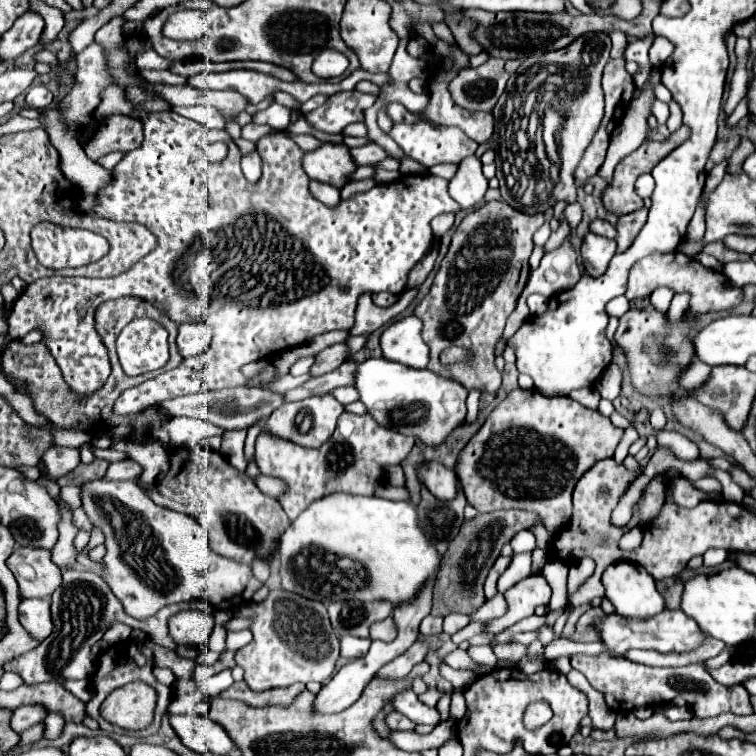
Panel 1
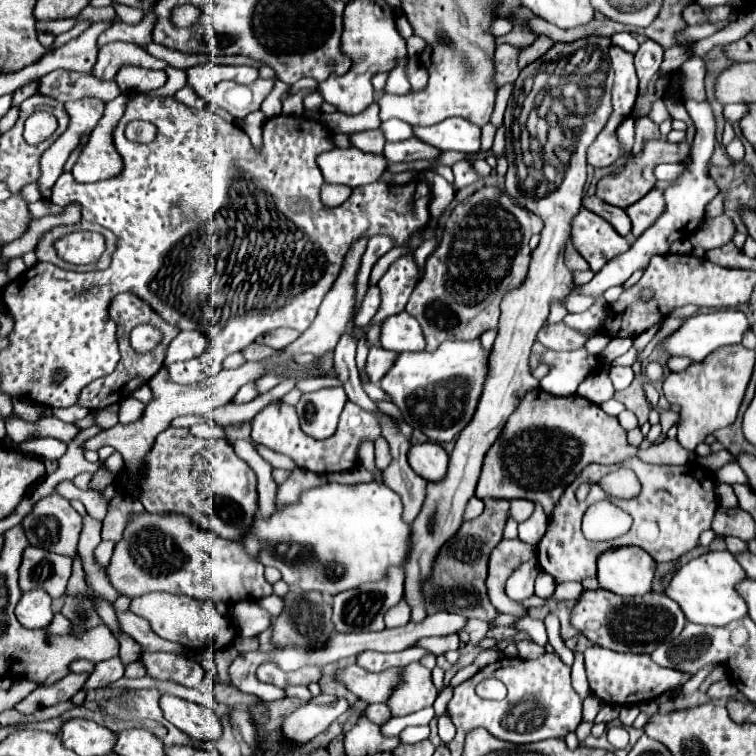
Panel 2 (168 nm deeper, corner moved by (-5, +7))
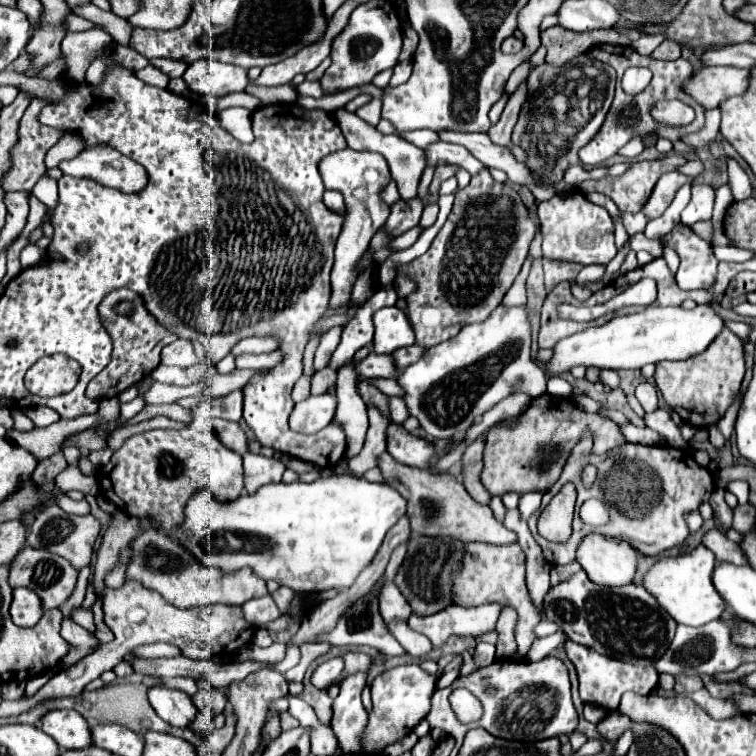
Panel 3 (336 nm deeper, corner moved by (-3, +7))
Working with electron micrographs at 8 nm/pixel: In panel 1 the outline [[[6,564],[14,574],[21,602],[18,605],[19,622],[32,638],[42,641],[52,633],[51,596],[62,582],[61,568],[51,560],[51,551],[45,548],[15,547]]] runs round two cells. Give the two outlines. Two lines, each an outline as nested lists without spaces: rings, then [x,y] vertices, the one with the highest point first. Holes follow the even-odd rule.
[[[15,547],[6,564],[14,574],[21,599],[51,598],[62,582],[61,568],[51,560],[51,551],[45,548]]]
[[[51,598],[21,599],[19,622],[32,638],[42,641],[52,633]]]

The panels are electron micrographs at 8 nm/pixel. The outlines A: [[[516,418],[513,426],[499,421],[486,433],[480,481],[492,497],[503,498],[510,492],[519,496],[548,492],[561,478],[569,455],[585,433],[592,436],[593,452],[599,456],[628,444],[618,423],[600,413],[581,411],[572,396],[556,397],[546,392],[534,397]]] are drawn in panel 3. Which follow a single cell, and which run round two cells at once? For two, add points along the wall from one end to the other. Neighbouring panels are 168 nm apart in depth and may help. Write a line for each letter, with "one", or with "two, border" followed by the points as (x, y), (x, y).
A: one

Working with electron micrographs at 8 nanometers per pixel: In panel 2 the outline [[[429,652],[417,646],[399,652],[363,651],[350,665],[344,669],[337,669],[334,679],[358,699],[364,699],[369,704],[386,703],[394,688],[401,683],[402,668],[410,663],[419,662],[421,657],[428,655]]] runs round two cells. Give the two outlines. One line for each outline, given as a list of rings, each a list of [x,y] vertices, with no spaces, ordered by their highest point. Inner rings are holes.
[[[417,646],[399,652],[363,651],[354,659],[354,663],[369,673],[379,673],[386,669],[405,668],[410,663],[419,662],[421,657],[428,655],[429,652]]]
[[[352,662],[344,669],[337,669],[334,676],[337,683],[341,683],[358,699],[364,699],[369,704],[379,704],[386,703],[394,688],[401,683],[402,668],[369,673]]]

